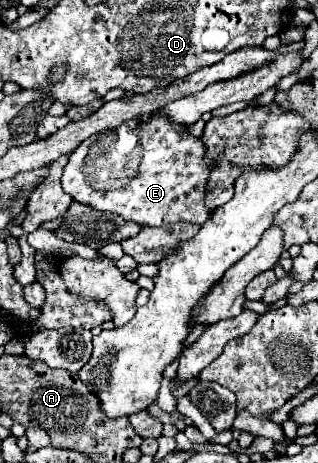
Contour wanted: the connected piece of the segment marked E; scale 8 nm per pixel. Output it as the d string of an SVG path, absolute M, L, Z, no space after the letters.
M160 113L146 115L146 123L134 119L116 130L108 131L116 131L116 135L120 135L120 143L128 143L128 151L132 151L132 143L140 147L140 163L136 163L136 175L132 175L132 183L116 187L116 191L96 191L96 187L88 187L88 179L84 179L84 155L88 155L88 143L82 141L82 145L72 151L62 175L62 187L76 203L104 213L120 215L122 219L148 227L180 221L190 221L196 225L206 223L208 211L204 207L204 191L212 169L204 163L206 147L200 137L192 137L186 133L184 125L176 125Z

